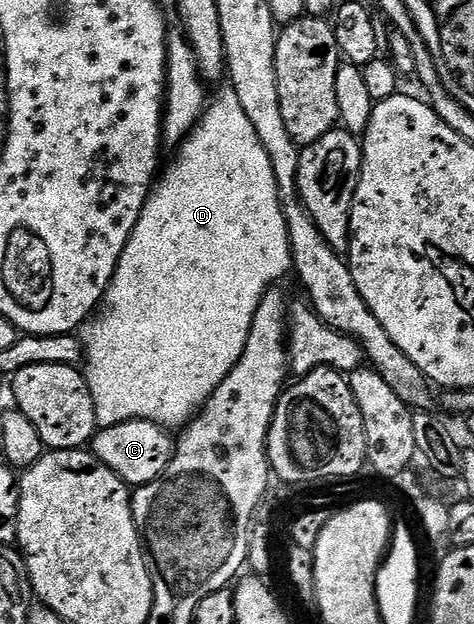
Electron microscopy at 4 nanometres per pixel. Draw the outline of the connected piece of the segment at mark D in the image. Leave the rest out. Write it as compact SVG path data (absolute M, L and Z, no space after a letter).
M223 86L219 92L219 101L214 104L215 101L206 109L195 129L187 135L187 139L178 145L176 152L179 153L176 154L175 161L168 166L164 176L162 173L158 177L157 183L152 187L151 194L137 218L137 226L133 226L133 234L117 262L117 270L103 298L101 311L81 329L81 343L85 365L87 364L87 368L85 367L87 385L93 394L93 402L97 406L100 421L148 420L168 430L182 429L207 403L207 399L215 393L217 386L225 382L229 370L233 370L233 366L241 358L245 342L249 338L249 330L253 326L253 314L257 314L261 298L286 272L288 275L292 271L289 230L285 226L285 214L281 214L281 202L277 198L277 178L273 178L269 154L265 154L265 146L261 146L261 138L257 138L253 122L249 122L245 109L241 107L241 98L237 98L237 90Z

